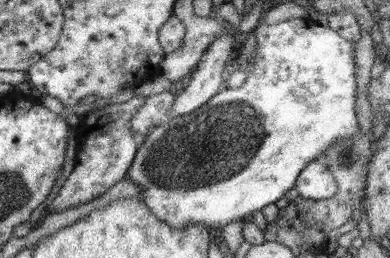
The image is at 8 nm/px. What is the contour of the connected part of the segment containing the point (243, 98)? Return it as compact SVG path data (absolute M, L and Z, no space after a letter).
M309 18L291 19L271 26L258 24L253 30L253 35L256 37L257 45L252 55L253 69L247 72L246 82L240 88L226 88L225 91L218 93L216 97L200 106L199 109L193 109L192 113L167 118L163 123L153 127L140 141L136 158L128 170L129 180L142 188L138 198L161 222L166 222L176 230L186 228L188 224L204 224L208 228L212 228L212 226L219 228L249 218L257 210L284 197L285 192L296 185L304 168L313 160L322 159L325 152L335 142L351 138L351 135L359 130L357 114L355 114L355 90L357 90L355 70L357 70L357 65L355 65L355 43L353 41L345 40L344 36L339 35L329 26L319 25Z

